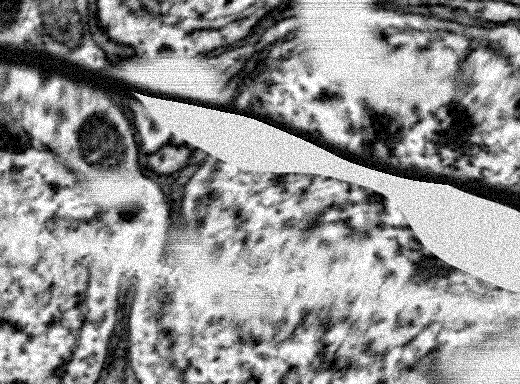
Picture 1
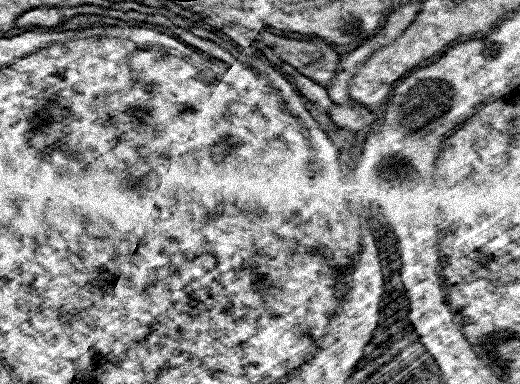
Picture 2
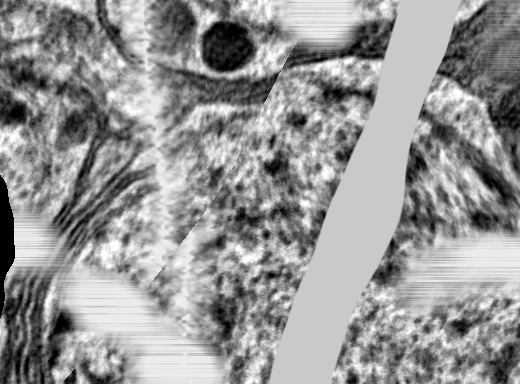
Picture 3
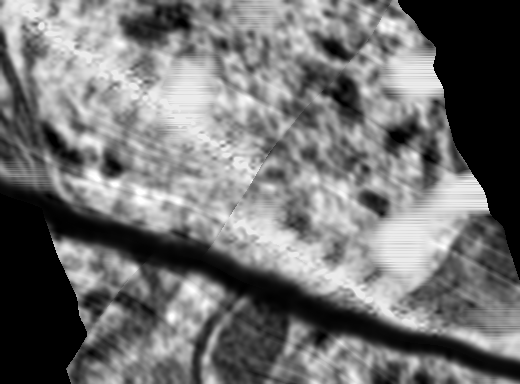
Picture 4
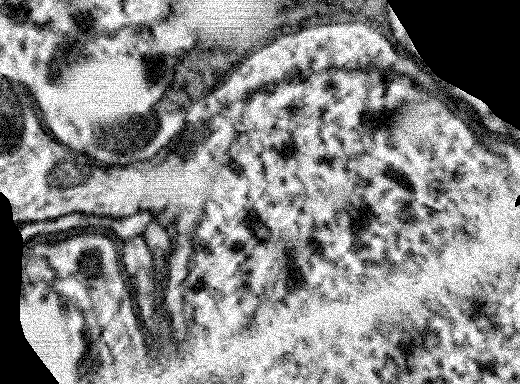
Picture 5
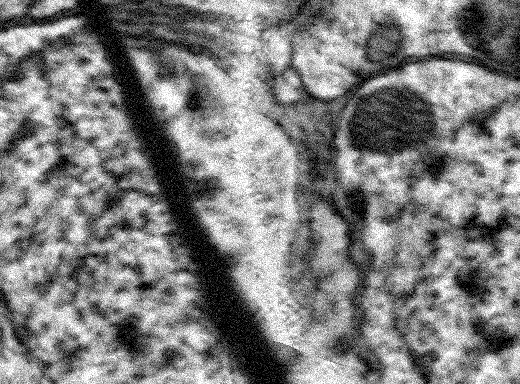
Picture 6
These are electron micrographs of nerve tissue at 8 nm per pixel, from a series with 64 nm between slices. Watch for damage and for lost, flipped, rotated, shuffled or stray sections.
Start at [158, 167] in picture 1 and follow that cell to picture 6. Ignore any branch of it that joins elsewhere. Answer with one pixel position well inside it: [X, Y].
[288, 86]

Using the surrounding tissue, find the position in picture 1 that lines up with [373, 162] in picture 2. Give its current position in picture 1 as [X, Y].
[149, 198]

